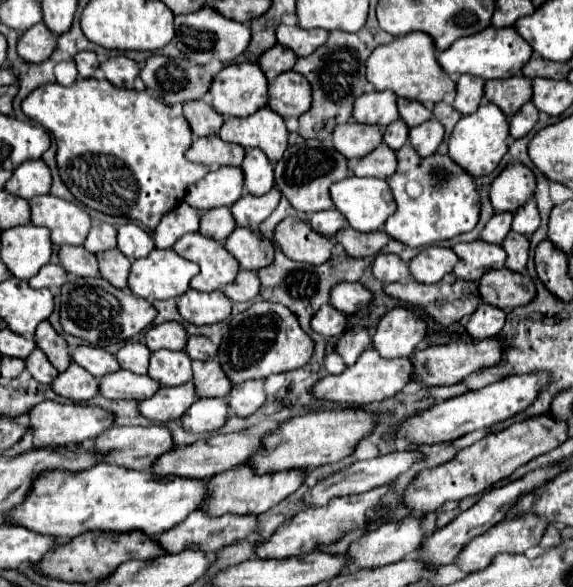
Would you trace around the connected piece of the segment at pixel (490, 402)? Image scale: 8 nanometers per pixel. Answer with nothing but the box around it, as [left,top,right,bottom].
[398,374,548,444]

